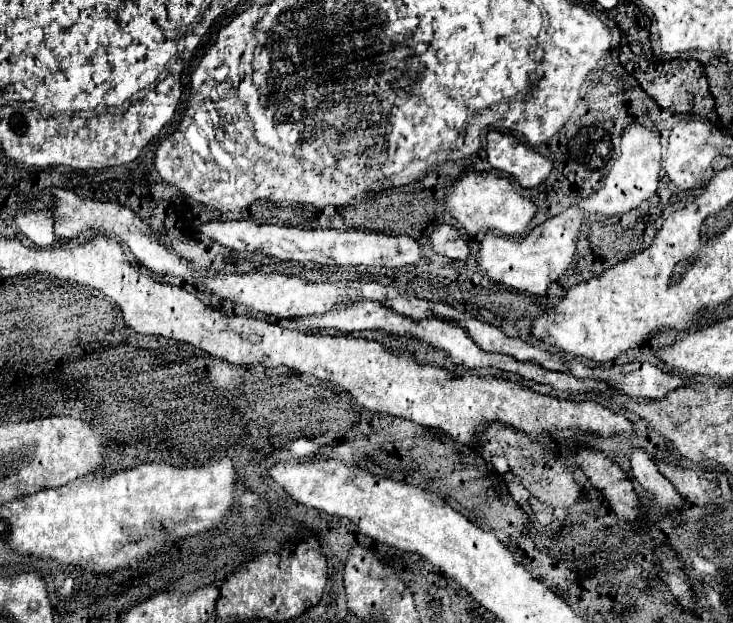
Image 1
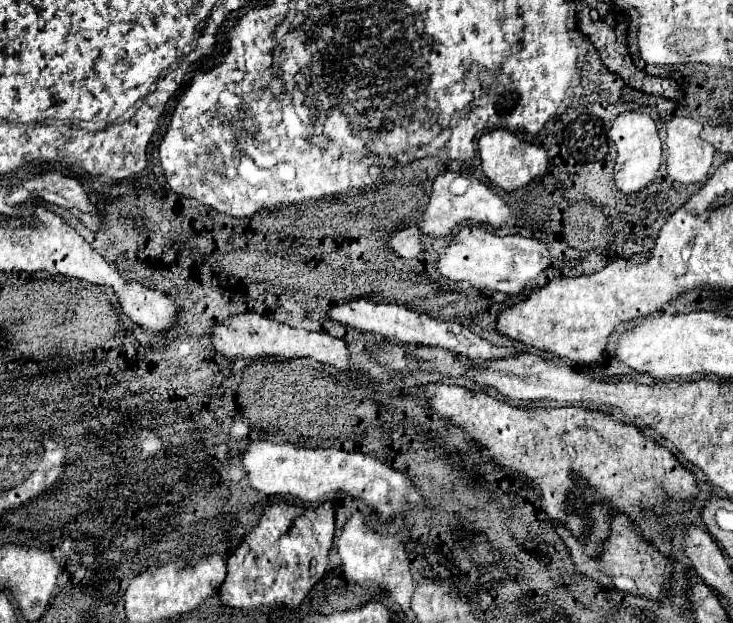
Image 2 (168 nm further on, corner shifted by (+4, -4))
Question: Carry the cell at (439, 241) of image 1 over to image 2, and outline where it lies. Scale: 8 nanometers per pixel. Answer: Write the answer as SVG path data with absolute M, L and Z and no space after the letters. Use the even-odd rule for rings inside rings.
M405 227L401 231L395 231L391 237L387 237L387 245L405 259L415 259L421 253L425 253L423 245L423 233L417 227Z

